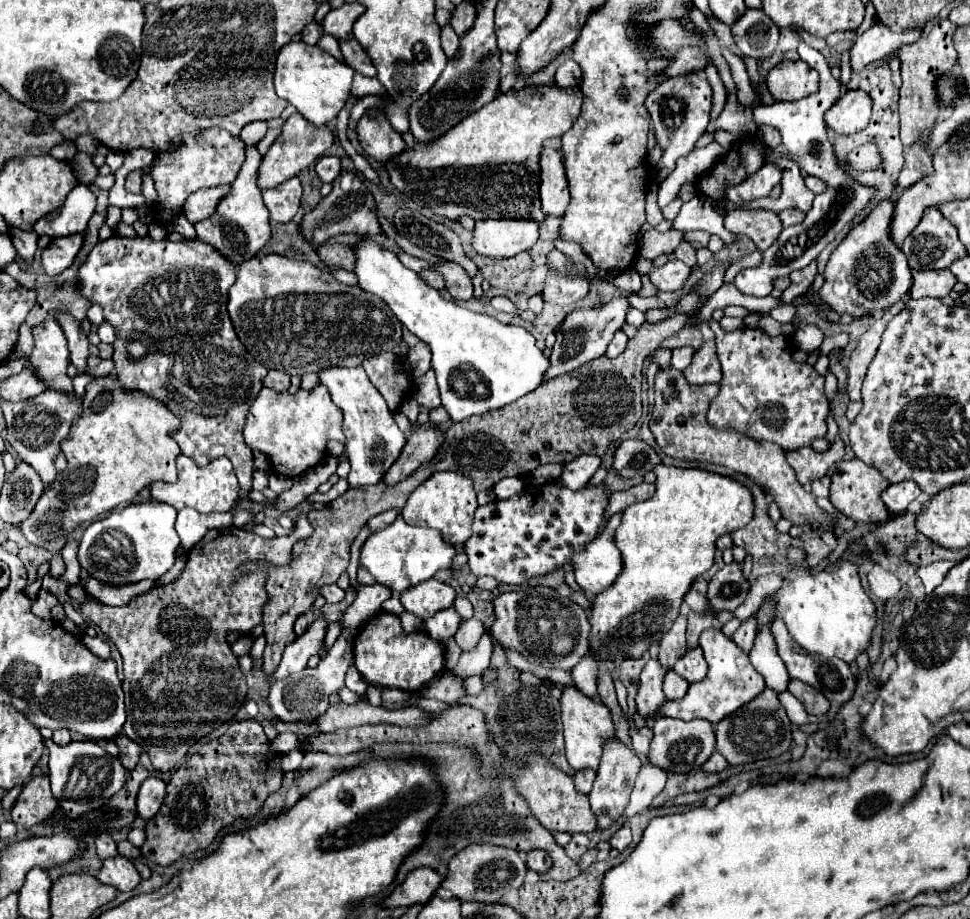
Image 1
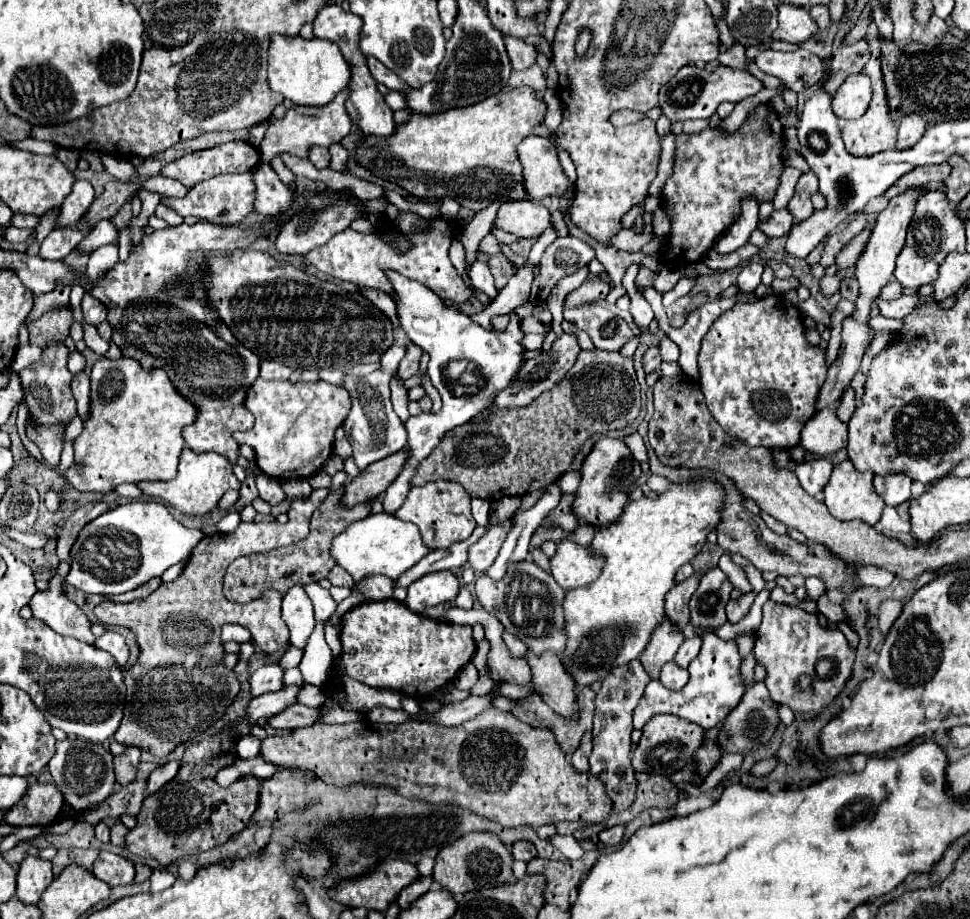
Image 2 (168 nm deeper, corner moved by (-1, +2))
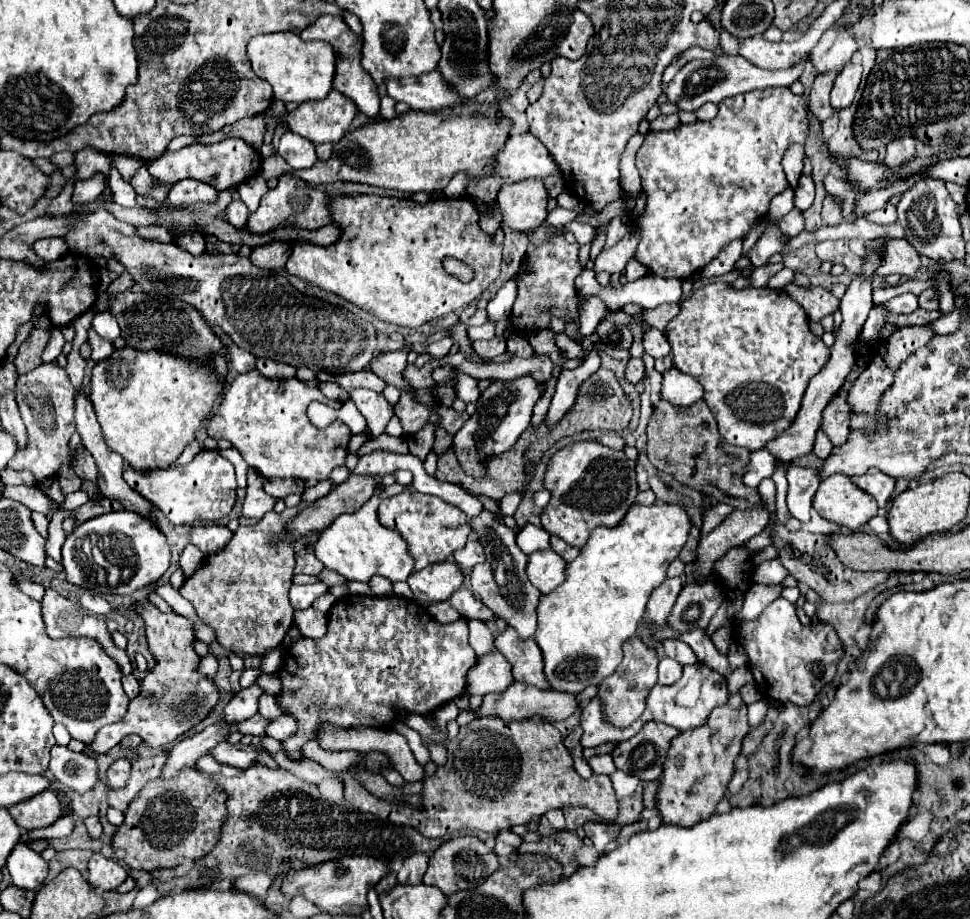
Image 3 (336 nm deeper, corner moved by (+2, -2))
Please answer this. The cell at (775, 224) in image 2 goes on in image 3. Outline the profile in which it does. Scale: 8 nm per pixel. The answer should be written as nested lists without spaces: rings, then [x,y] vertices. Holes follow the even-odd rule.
[[[794,208],[792,212],[788,212],[784,218],[780,218],[776,224],[778,224],[778,230],[780,230],[784,236],[798,236],[798,234],[804,230],[802,212],[798,212],[796,208]]]

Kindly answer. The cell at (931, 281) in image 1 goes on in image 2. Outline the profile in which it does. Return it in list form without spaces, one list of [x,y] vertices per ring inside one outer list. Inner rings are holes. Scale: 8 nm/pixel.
[[[905,246],[897,256],[897,268],[893,276],[901,282],[903,288],[919,288],[923,284],[931,284],[937,278],[937,264],[931,260],[921,260],[913,248]]]

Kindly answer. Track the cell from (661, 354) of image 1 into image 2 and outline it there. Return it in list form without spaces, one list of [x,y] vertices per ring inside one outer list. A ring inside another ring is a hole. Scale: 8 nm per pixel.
[[[657,348],[647,350],[647,352],[645,352],[645,356],[643,356],[643,370],[645,370],[645,374],[657,372],[657,370],[659,370],[659,364],[661,364],[659,350],[657,350]]]

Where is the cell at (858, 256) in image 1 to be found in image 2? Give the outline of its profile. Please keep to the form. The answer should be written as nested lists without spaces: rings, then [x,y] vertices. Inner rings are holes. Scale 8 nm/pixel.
[[[863,230],[859,236],[855,236],[837,256],[837,266],[839,266],[839,276],[841,278],[849,278],[855,274],[855,262],[861,256],[865,242],[869,240],[869,230]]]

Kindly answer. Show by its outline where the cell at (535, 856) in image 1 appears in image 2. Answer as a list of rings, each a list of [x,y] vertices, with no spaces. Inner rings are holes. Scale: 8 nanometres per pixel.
[[[515,842],[513,846],[511,846],[511,854],[513,854],[513,858],[515,860],[523,860],[523,862],[527,862],[529,858],[533,858],[533,856],[537,856],[537,852],[535,852],[535,846],[533,844],[529,844],[529,842]]]

